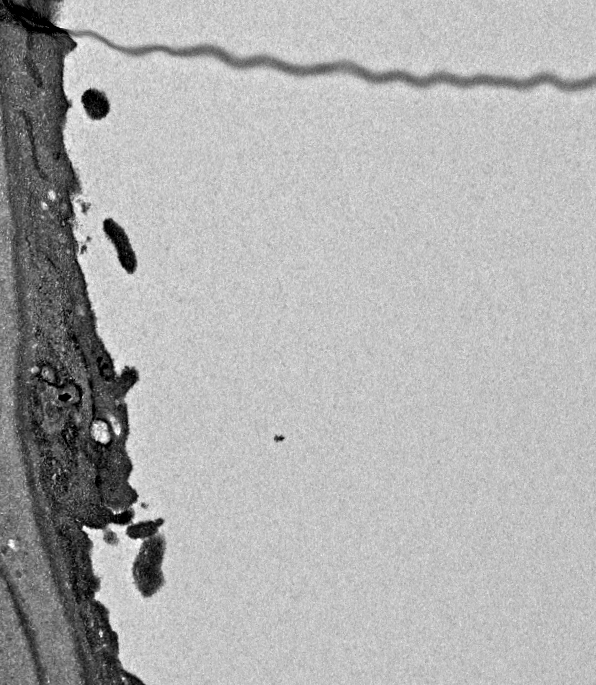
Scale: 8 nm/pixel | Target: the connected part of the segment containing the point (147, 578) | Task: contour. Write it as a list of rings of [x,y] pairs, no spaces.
[[[156,539],[148,542],[139,554],[132,569],[137,585],[145,591],[156,591],[161,585],[160,561],[163,551],[162,541]]]

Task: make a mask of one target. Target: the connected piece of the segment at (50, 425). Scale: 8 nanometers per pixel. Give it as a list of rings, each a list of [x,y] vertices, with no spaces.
[[[57,372],[58,380],[56,384],[52,386],[49,385],[41,385],[39,383],[39,374],[38,381],[36,386],[34,387],[34,396],[35,396],[35,422],[39,425],[39,433],[42,438],[57,438],[62,437],[66,430],[68,430],[68,425],[70,424],[70,416],[71,413],[76,410],[76,406],[79,402],[79,392],[76,386],[69,381],[67,376],[62,372]]]

